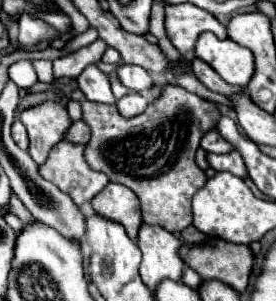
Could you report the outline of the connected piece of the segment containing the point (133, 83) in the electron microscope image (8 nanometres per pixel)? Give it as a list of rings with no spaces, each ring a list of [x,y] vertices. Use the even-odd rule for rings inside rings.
[[[121,65],[117,69],[117,77],[125,87],[129,87],[131,91],[137,91],[137,93],[145,93],[153,85],[151,75],[143,67],[137,67],[137,65]]]

